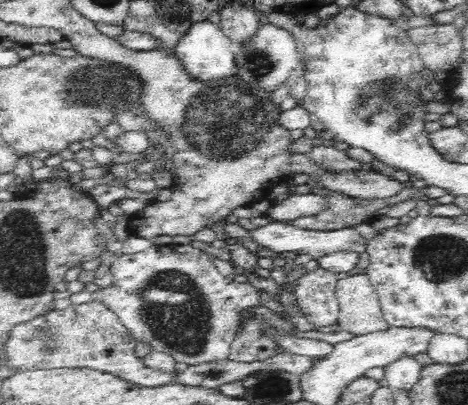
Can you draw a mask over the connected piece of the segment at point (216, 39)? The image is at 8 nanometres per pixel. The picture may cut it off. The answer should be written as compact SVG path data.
M206 21L193 24L172 53L190 81L210 83L232 80L237 76L236 48L216 23Z

